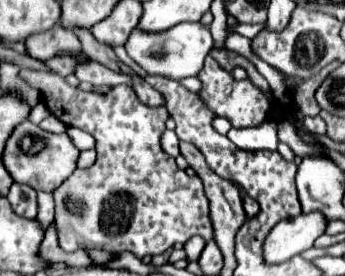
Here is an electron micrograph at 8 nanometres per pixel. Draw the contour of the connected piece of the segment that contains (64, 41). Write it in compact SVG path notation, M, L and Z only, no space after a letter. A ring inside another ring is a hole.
M55 25L43 35L31 35L31 39L25 41L25 47L33 59L47 61L61 51L81 51L81 41L73 31Z

